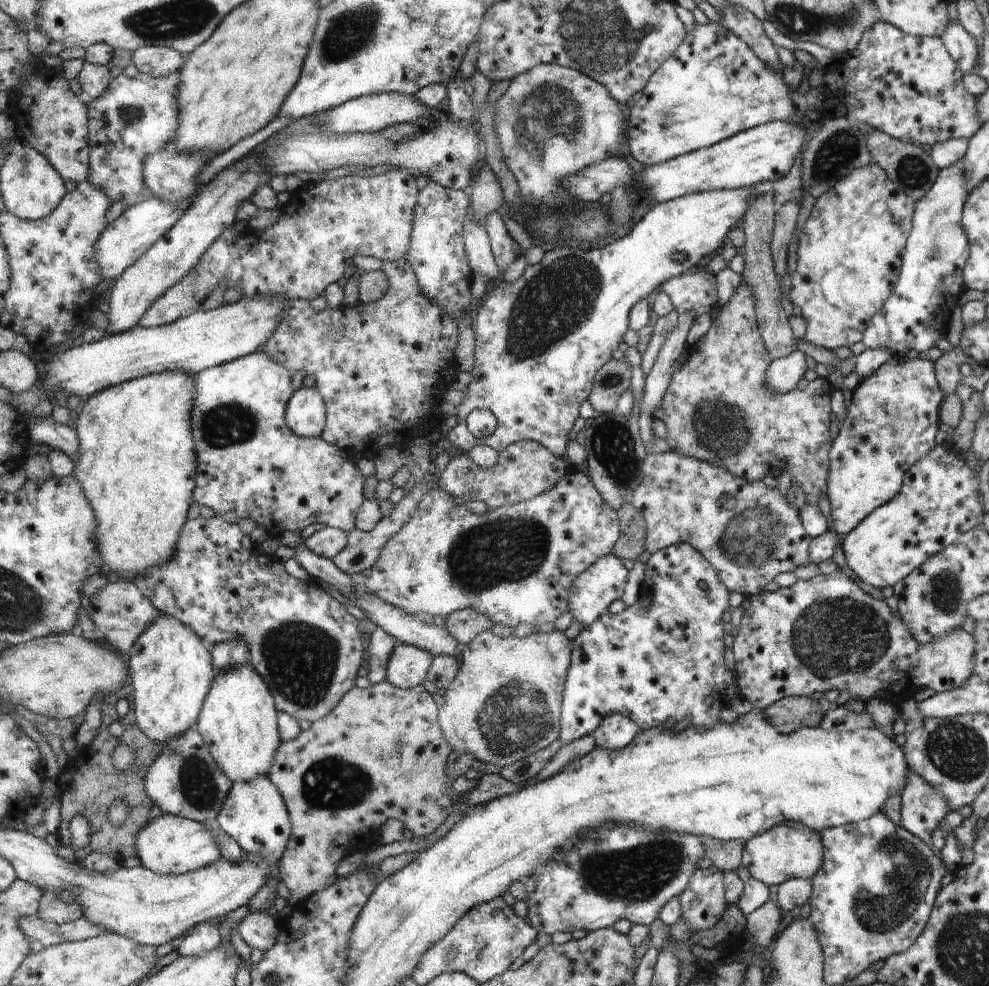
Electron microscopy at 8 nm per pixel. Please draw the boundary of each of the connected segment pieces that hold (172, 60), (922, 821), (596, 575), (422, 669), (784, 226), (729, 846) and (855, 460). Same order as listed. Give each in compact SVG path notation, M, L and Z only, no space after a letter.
M142 47L133 54L133 64L140 73L154 77L168 77L180 73L185 67L187 56L169 47Z
M913 773L901 795L901 826L934 848L934 856L942 860L942 852L933 845L932 834L951 811L947 801Z
M611 553L604 556L590 567L587 571L574 580L573 591L570 592L570 614L574 620L581 622L584 628L592 626L608 612L608 606L616 600L622 598L622 592L625 590L628 570L624 568L622 560Z
M398 644L388 662L387 680L402 689L418 687L431 668L433 654L416 645Z
M790 200L775 212L775 224L769 248L773 257L773 266L780 282L788 275L787 270L787 249L796 228L798 210L801 202Z
M711 837L703 840L705 855L712 860L712 866L722 873L736 871L741 867L741 859L745 850L744 840L722 841Z
M894 355L882 367L874 372L874 375L862 379L860 383L852 391L852 402L848 406L848 415L846 419L842 421L842 426L840 426L840 432L834 440L834 448L830 448L829 454L829 472L830 472L830 492L827 492L827 498L830 499L831 505L831 515L832 515L832 528L840 536L847 536L854 528L858 527L858 524L863 523L876 508L886 505L890 500L894 499L894 496L898 495L898 492L902 489L902 482L904 481L904 476L906 472L916 462L925 458L934 449L934 436L938 432L938 408L940 408L940 402L942 402L942 392L940 390L940 382L936 382L937 378L934 378L934 366L930 359L926 358L924 355L916 359L910 359L907 356Z

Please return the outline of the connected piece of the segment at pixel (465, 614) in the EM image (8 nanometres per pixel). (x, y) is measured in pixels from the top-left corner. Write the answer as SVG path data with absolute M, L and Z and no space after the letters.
M459 609L445 618L444 628L457 643L469 644L478 634L494 625L485 615L471 609Z

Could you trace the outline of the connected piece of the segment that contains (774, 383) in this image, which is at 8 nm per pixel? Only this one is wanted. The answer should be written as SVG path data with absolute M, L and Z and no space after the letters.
M797 350L789 356L773 359L769 372L771 389L781 393L796 390L807 371L806 358L803 352Z

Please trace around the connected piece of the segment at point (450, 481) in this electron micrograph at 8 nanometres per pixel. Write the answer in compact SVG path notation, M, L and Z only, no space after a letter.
M526 440L514 443L511 447L506 448L506 451L500 453L499 462L493 468L480 469L480 466L472 458L469 458L468 453L461 452L448 462L448 466L444 468L443 472L438 472L437 474L439 477L438 487L444 489L453 498L462 498L471 494L473 500L484 501L489 508L495 508L505 503L518 503L519 501L526 501L534 496L542 495L555 487L556 480L561 480L567 473L564 458L556 457L537 441Z

